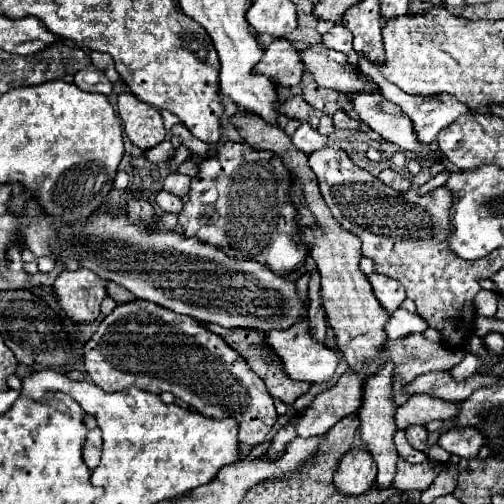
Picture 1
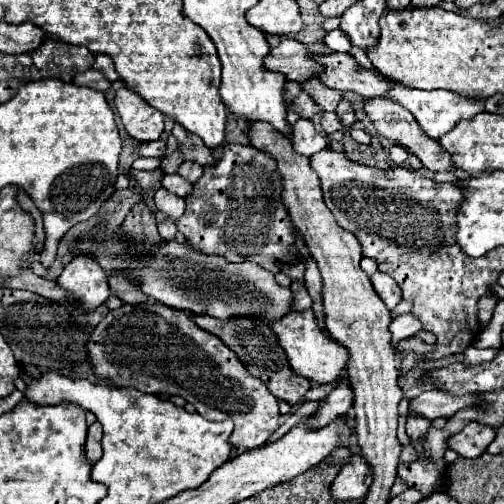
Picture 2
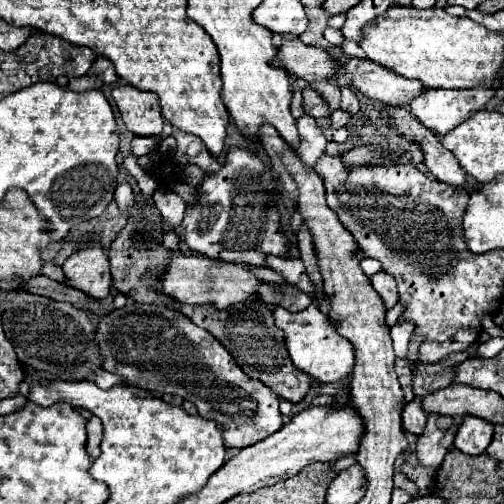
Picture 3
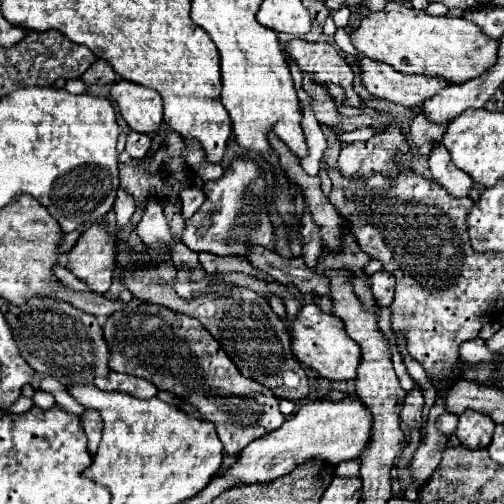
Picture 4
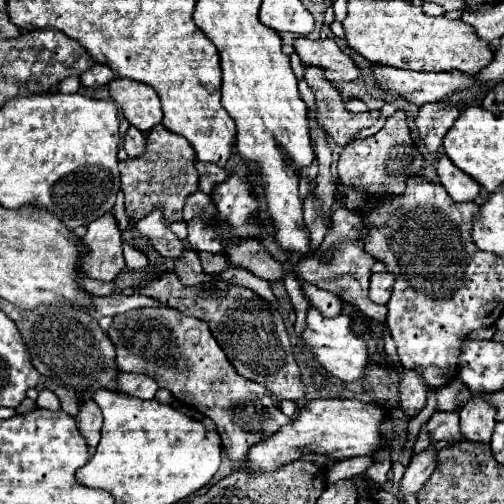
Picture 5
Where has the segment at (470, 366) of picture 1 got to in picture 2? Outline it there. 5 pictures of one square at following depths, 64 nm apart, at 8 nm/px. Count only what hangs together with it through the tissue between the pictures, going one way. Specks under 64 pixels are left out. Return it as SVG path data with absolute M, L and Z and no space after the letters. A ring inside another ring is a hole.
M468 346L464 350L464 364L480 364L480 362L486 362L486 360L492 360L496 356L494 352L496 348L476 348L476 346Z

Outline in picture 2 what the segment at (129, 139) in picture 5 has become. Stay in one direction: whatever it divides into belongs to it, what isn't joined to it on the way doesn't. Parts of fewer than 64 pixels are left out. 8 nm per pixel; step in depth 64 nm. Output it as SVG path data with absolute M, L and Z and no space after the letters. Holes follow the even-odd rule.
M160 138L156 142L148 142L148 144L138 144L138 154L140 156L162 156L166 146L166 138Z

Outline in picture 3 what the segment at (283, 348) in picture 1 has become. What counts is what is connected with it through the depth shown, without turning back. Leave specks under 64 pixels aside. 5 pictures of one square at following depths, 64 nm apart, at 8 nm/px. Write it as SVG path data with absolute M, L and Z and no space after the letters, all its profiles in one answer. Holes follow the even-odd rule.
M310 304L306 310L296 314L290 314L286 308L276 306L274 320L276 320L276 326L280 326L286 334L286 346L296 368L308 372L322 384L350 378L356 362L356 350L348 340L344 340L344 336L338 334L334 322L328 318L328 314L320 312L318 306Z

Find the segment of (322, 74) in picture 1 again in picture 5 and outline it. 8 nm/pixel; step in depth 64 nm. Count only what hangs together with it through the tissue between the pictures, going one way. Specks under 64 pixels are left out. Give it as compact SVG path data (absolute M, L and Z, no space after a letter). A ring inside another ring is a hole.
M380 64L374 66L374 72L376 82L382 84L382 88L412 100L416 106L438 102L452 92L460 92L470 88L470 84L476 84L476 76L468 76L464 72L412 72Z

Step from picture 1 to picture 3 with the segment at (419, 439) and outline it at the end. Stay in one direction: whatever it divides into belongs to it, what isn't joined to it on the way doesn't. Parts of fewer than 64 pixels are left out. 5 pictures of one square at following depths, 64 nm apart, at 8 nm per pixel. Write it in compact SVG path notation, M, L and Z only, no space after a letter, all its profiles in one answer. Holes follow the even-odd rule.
M414 396L414 400L404 406L402 422L404 422L404 430L406 430L406 432L412 432L412 434L416 434L416 436L422 434L422 430L424 430L424 426L426 426L426 412L422 410L420 396Z

